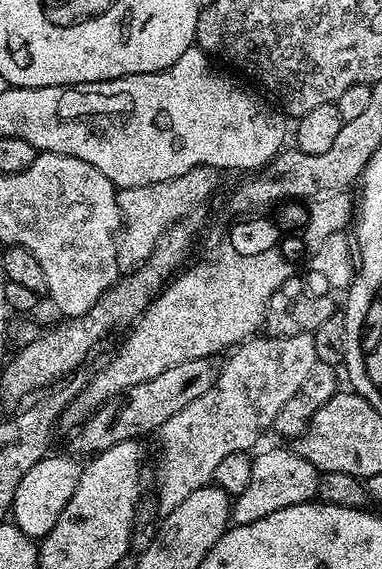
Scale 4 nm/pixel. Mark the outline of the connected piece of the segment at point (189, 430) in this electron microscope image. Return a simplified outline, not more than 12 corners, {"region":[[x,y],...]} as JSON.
{"region":[[252,337],[159,428],[164,512],[250,452],[317,361]]}

